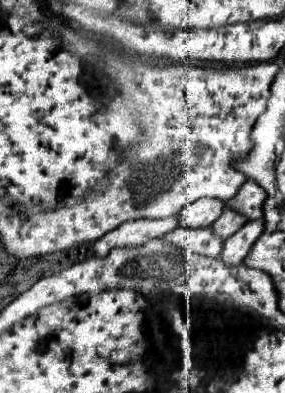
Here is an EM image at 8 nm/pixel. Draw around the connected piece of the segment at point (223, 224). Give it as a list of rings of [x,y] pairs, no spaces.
[[[225,206],[225,208],[223,208],[223,214],[213,222],[211,228],[213,228],[221,238],[229,238],[229,236],[235,234],[245,222],[247,222],[247,218],[245,218],[241,212],[237,212],[237,210],[231,208],[231,206]]]

